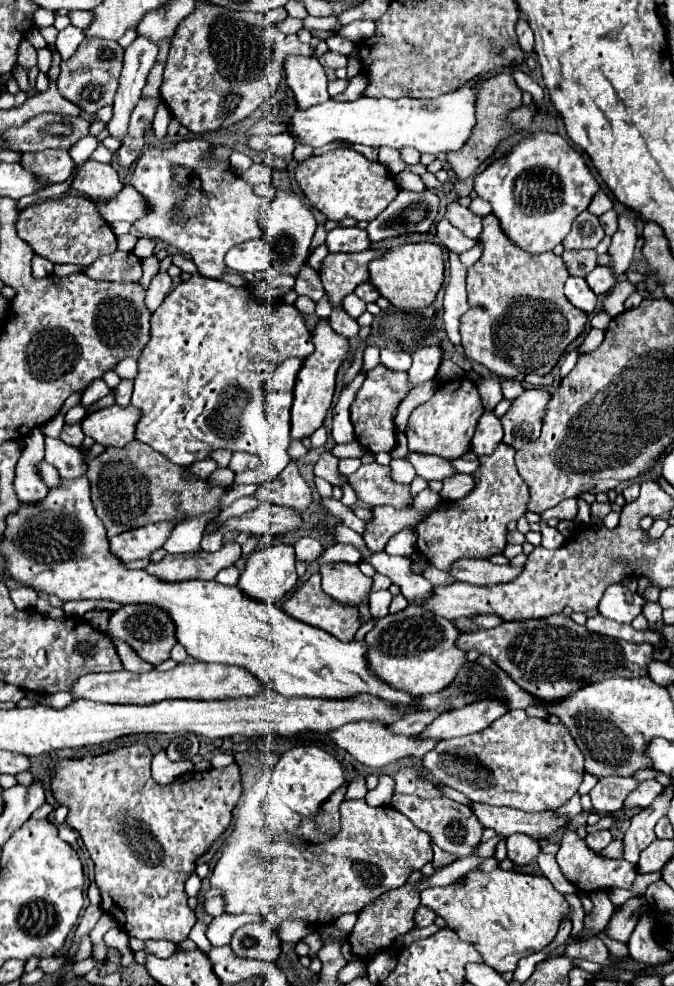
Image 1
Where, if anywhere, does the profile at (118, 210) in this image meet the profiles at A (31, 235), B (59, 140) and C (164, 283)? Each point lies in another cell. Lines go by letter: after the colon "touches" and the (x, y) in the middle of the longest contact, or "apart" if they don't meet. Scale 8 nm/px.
A: touches (100, 215)
B: apart
C: apart

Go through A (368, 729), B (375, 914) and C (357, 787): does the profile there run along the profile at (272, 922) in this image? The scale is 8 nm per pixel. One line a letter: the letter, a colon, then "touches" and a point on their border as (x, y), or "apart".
A: apart
B: touches (380, 895)
C: touches (355, 798)

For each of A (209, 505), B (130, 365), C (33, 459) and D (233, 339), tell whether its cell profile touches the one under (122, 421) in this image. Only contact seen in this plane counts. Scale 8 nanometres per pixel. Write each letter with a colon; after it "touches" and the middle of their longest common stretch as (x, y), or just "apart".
A: touches (120, 447)
B: apart
C: apart
D: touches (138, 421)

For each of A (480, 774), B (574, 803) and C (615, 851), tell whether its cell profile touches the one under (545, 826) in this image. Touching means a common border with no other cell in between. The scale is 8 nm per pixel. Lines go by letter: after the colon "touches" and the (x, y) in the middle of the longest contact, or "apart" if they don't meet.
A: touches (512, 807)
B: touches (562, 815)
C: apart

